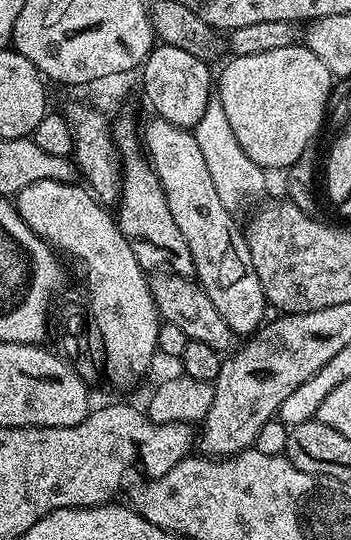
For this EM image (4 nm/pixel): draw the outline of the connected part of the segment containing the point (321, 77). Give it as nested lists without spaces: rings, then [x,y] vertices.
[[[304,44],[275,48],[275,52],[259,52],[255,56],[233,56],[216,79],[215,94],[221,99],[228,123],[239,140],[243,151],[265,172],[284,171],[295,164],[303,152],[314,144],[313,137],[321,130],[325,106],[330,105],[329,91],[333,89],[334,76]]]

